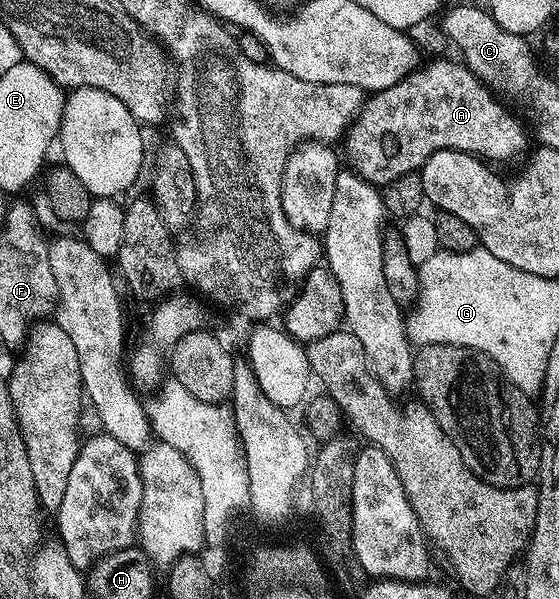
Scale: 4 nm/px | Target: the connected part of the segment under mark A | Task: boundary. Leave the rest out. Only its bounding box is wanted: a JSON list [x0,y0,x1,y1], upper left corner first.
[344,59,530,187]

